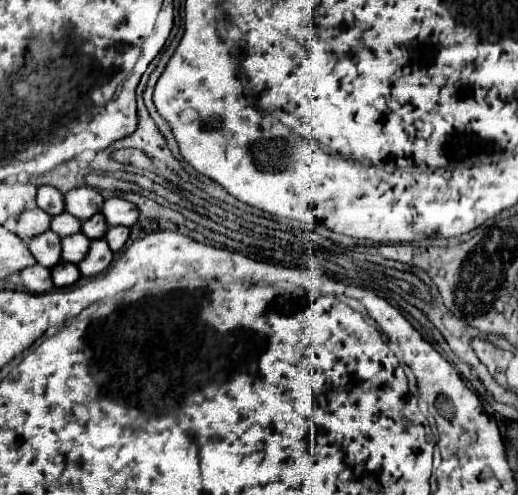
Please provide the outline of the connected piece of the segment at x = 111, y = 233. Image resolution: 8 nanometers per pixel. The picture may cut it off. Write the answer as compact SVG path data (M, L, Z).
M109 227L107 229L107 233L105 233L105 241L109 243L109 247L111 247L111 251L119 251L123 245L125 245L125 241L129 239L129 227Z

